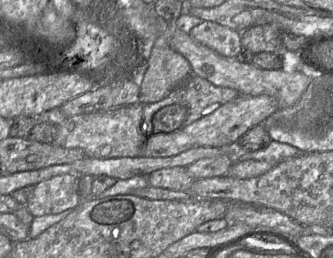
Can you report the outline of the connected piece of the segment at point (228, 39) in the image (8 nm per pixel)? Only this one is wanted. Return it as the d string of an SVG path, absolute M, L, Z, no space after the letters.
M202 21L189 32L195 41L228 58L235 58L240 52L240 34L212 21Z

